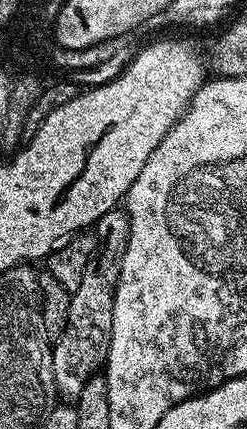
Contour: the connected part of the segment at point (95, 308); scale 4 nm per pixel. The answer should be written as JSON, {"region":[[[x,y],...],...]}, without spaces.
{"region":[[[117,207],[106,211],[94,226],[96,235],[96,254],[86,263],[86,275],[78,291],[71,293],[69,299],[69,318],[66,327],[55,338],[52,345],[52,366],[56,380],[56,392],[65,402],[75,402],[82,395],[82,387],[108,360],[108,348],[112,338],[114,319],[114,295],[116,284],[122,271],[122,259],[130,243],[130,219],[127,208]]]}

